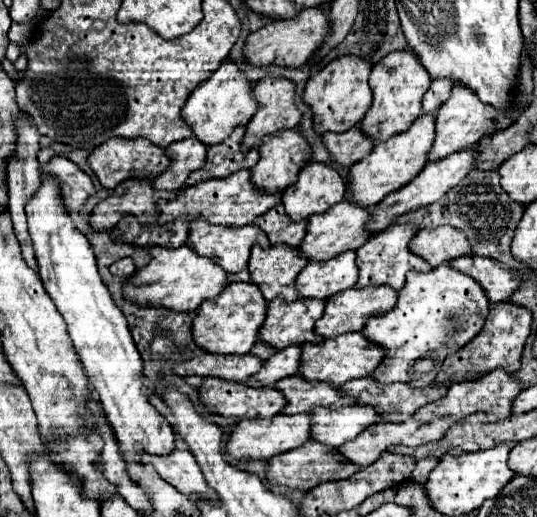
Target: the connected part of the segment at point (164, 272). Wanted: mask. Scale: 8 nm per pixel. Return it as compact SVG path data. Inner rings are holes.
M152 247L150 263L140 269L134 279L124 285L126 299L138 305L170 307L172 311L196 311L202 301L216 299L220 291L228 285L228 273L206 255L198 255L192 247Z

